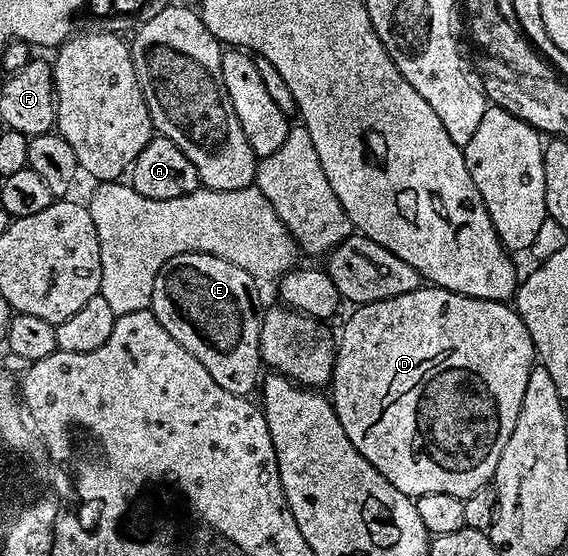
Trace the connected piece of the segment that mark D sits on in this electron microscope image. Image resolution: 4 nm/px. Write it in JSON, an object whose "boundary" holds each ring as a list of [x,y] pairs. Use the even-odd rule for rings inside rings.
{"boundary":[[[420,286],[409,294],[397,294],[381,302],[361,304],[352,312],[355,313],[348,318],[343,333],[340,336],[338,333],[337,336],[335,367],[331,370],[329,385],[329,399],[335,406],[335,413],[345,434],[349,434],[349,442],[353,442],[355,449],[388,482],[397,486],[401,494],[412,498],[425,494],[453,494],[464,497],[473,494],[473,490],[492,483],[497,462],[505,450],[505,442],[509,442],[509,434],[513,434],[513,426],[517,426],[517,414],[521,414],[521,398],[525,398],[529,374],[537,364],[533,338],[529,338],[529,330],[525,322],[521,322],[519,313],[510,303],[501,300],[482,300],[434,286]]]}

